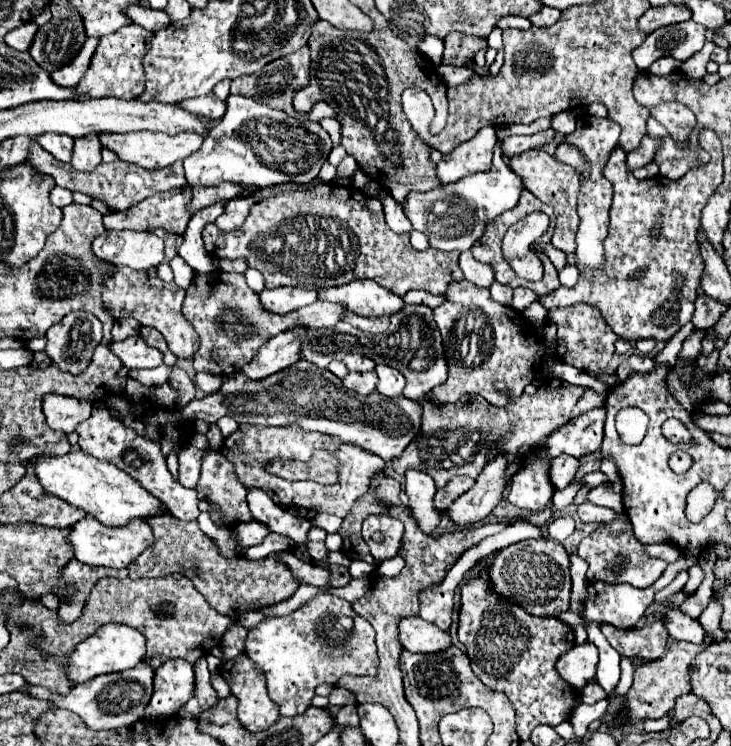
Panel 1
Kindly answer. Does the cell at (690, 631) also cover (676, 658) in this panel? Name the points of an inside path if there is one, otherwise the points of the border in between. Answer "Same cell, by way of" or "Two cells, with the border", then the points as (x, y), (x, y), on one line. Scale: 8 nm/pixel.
Two cells, with the border (675, 641), (686, 641), (694, 644), (703, 644), (705, 635), (707, 633)

